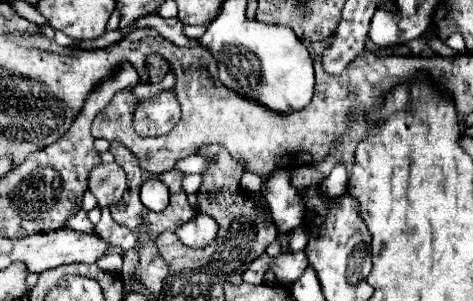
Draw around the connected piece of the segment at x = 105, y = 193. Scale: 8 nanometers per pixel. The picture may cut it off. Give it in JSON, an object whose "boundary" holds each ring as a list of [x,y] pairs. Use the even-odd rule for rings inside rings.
{"boundary":[[[99,164],[89,174],[89,190],[95,194],[99,208],[117,204],[125,192],[125,172],[119,164]]]}

